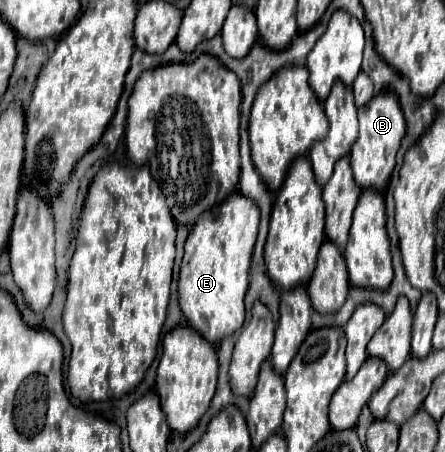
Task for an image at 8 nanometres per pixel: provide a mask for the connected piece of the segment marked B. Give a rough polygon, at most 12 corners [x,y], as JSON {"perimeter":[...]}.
{"perimeter":[[396,96],[360,110],[350,152],[360,188],[384,192],[406,134]]}

